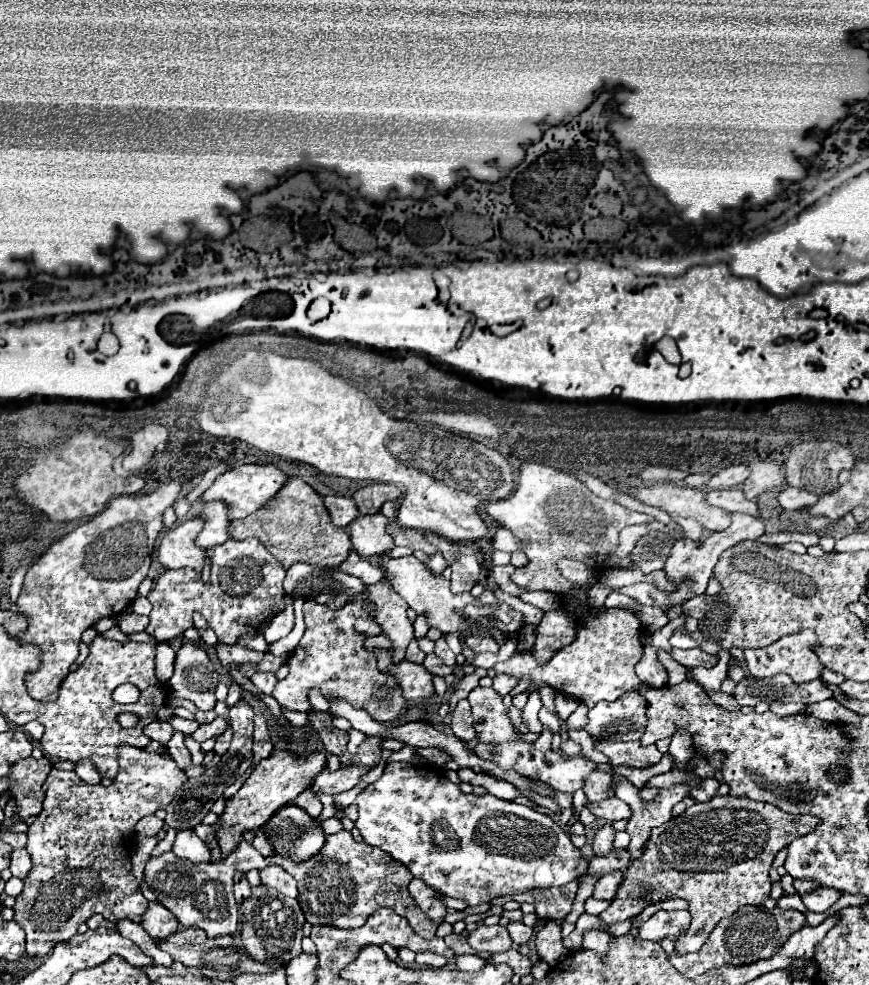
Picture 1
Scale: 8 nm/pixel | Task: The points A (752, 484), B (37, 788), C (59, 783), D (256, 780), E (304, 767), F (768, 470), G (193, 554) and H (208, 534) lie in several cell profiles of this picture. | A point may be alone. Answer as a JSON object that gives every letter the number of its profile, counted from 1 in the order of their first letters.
{"A":1,"B":2,"C":3,"D":4,"E":4,"F":1,"G":5,"H":6}

